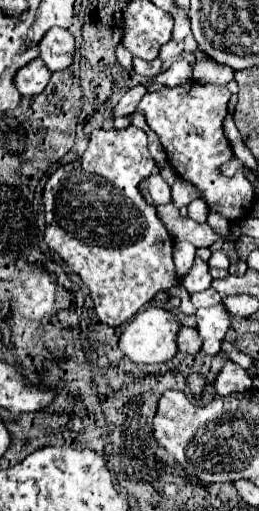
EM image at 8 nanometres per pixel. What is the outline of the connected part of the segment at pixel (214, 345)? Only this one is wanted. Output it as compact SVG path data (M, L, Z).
M216 305L210 309L198 309L196 311L198 321L198 333L204 339L202 351L208 355L216 355L220 351L220 345L224 341L224 335L230 327L230 315L224 305Z

